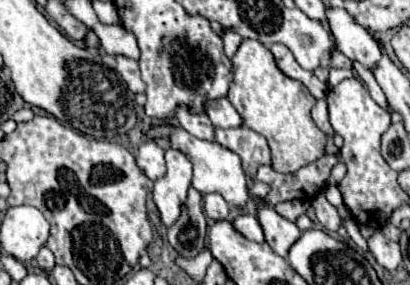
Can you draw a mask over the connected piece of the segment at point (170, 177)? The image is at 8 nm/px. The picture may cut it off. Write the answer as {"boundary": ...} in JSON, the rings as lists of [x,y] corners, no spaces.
{"boundary":[[[168,147],[166,149],[166,175],[154,181],[154,203],[160,211],[160,219],[170,227],[178,215],[180,207],[186,201],[186,193],[192,181],[192,163],[182,151]]]}

